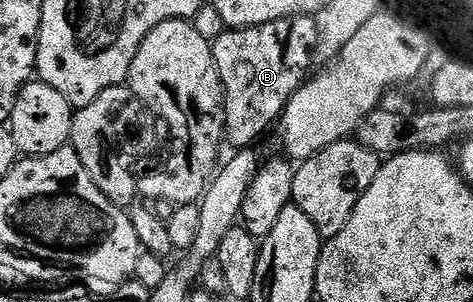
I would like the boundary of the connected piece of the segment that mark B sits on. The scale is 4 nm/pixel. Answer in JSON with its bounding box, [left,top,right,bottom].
[212,16,317,150]

